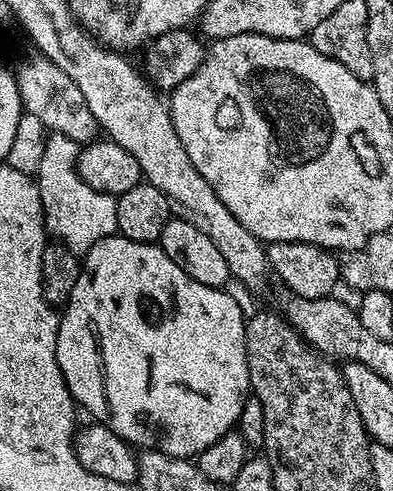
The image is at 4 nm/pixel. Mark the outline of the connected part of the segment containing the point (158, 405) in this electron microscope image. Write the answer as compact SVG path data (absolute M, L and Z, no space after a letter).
M118 233L105 237L93 245L87 254L82 256L77 285L73 285L73 293L66 301L59 316L59 332L57 333L57 365L67 382L71 398L80 408L91 414L96 423L104 423L113 433L117 433L139 449L155 449L170 455L173 459L191 459L197 457L213 441L225 437L238 424L239 414L249 397L251 382L247 368L245 353L245 329L247 319L243 315L243 307L230 295L230 290L201 285L201 281L193 281L159 246L153 243L138 243L126 239Z

